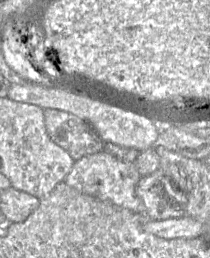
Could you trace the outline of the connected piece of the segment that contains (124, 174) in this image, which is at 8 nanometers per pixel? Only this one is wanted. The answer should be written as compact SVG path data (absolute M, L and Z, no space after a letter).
M101 151L86 155L75 161L64 182L70 187L116 206L125 208L135 214L142 214L144 204L136 194L136 186L141 179L134 162L123 162Z

